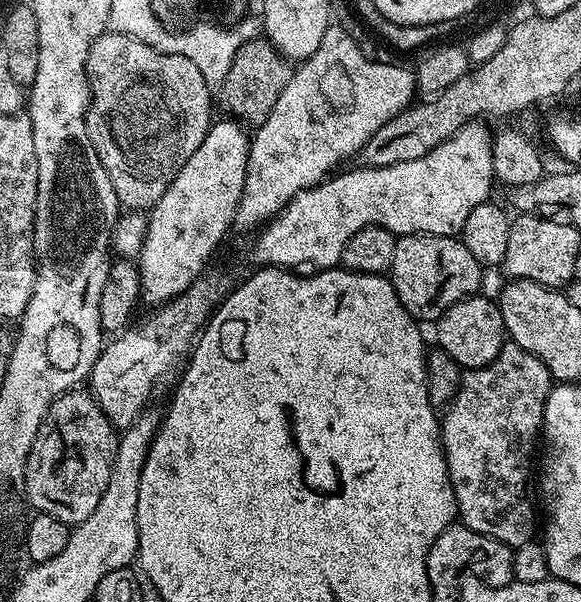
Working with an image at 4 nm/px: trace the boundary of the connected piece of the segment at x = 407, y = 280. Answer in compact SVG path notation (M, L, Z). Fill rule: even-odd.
M407 233L397 237L391 280L403 307L418 322L436 323L455 303L474 296L483 267L457 237Z

